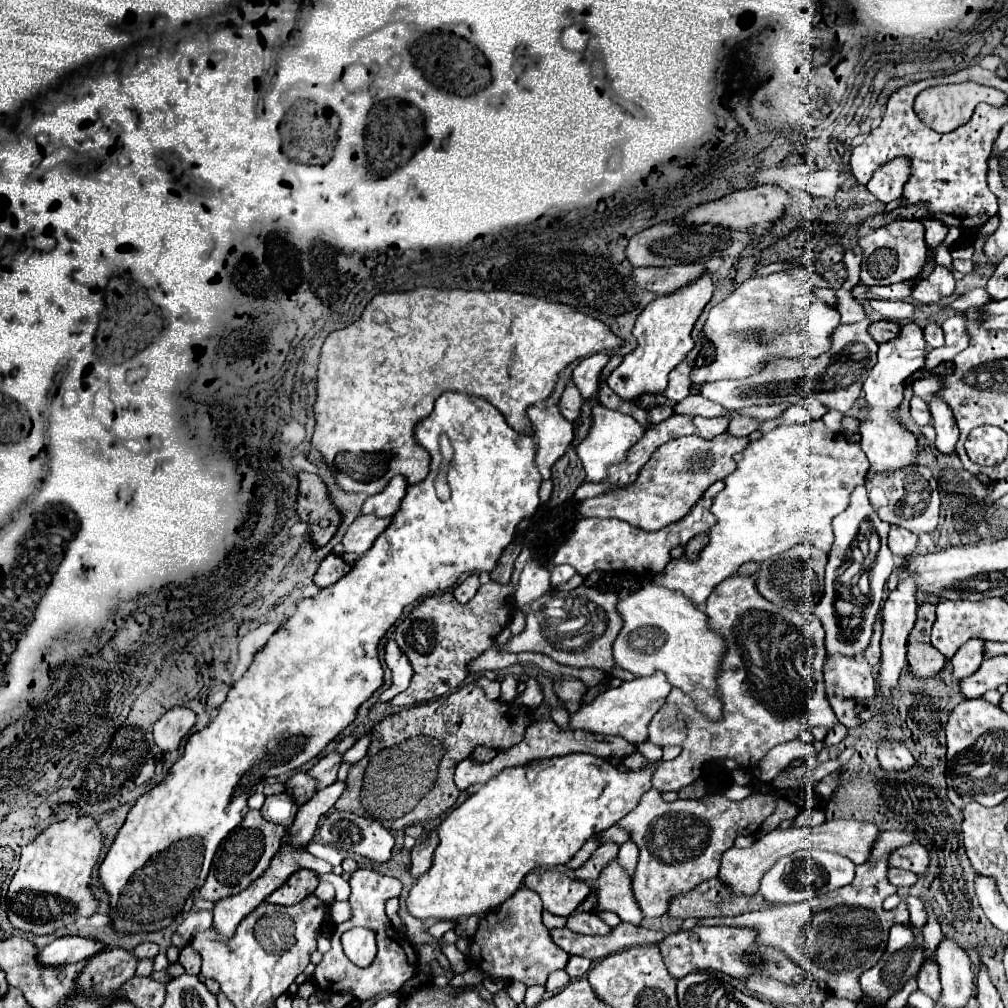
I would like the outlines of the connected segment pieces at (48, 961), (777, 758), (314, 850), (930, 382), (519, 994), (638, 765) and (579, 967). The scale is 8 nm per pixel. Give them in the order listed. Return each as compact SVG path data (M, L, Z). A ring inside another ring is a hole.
M63 936L63 938L57 938L55 942L51 942L49 946L45 946L39 952L39 960L45 966L71 964L71 962L79 962L79 960L91 958L97 952L101 952L103 948L107 948L107 944L103 944L99 940L93 940L93 938Z
M791 740L785 744L779 744L769 750L769 754L759 762L759 766L753 770L757 778L763 782L771 782L781 770L785 770L793 760L797 758L811 758L817 760L817 750L813 744L805 744L803 740Z
M311 842L311 844L307 846L307 850L309 850L313 856L319 856L321 860L325 860L325 862L331 862L333 866L339 866L339 864L343 862L343 856L341 856L341 852L339 852L337 848L333 848L333 846L329 846L329 844Z
M927 376L927 378L921 378L913 384L913 394L915 396L921 396L923 400L929 400L933 396L933 392L937 392L941 388L941 378L937 376Z
M507 982L507 994L517 1002L517 1004L521 1004L523 1002L523 998L525 998L525 990L527 990L527 986L525 984L521 984L521 982Z
M635 752L635 754L627 756L627 758L623 760L623 764L625 764L625 766L629 766L629 768L635 768L635 770L641 770L641 768L647 768L647 766L649 766L647 758L643 758L639 752Z
M571 956L571 958L569 958L569 964L565 966L565 972L567 972L573 980L577 980L577 978L583 978L589 968L591 968L591 962L589 962L589 960L585 960L583 956Z

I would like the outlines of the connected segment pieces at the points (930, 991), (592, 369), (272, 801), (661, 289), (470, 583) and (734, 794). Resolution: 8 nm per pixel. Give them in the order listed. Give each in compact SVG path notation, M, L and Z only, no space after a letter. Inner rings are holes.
M927 960L919 972L919 990L925 992L927 996L931 996L933 1000L937 1000L937 996L941 994L941 986L939 986L939 972L937 972L937 964L935 960Z
M593 354L593 356L587 356L583 358L577 368L573 370L573 384L577 386L581 398L587 402L587 400L593 400L595 394L597 394L597 378L599 378L599 372L601 368L607 364L609 356L607 354Z
M275 794L275 796L265 798L261 814L269 822L275 822L281 826L291 826L297 810L299 810L299 806L291 794Z
M681 264L669 268L635 268L633 278L641 288L665 296L691 284L693 278L699 278L705 272L707 268L703 264Z
M471 574L471 576L467 576L467 578L453 590L453 596L455 596L461 604L465 604L465 602L469 602L469 600L475 596L477 588L479 588L479 578L477 578L477 574Z
M733 784L729 790L725 790L725 798L733 800L733 802L735 800L745 800L751 794L753 794L753 790L749 786L737 786L737 784Z

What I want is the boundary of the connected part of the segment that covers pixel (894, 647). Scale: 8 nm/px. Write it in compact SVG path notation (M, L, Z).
M907 578L903 580L897 590L893 590L889 594L889 598L885 600L883 604L883 638L881 638L881 664L879 664L879 684L881 684L881 690L883 690L883 696L885 696L885 704L889 704L891 700L891 688L897 686L897 680L899 680L899 674L901 670L905 668L905 662L907 662L907 638L909 638L909 632L913 630L913 624L915 624L915 612L917 612L917 604L915 604L915 592L917 588L915 586L915 578Z

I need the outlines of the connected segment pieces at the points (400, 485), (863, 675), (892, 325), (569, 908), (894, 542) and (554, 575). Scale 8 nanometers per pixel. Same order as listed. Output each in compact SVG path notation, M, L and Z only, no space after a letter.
M395 476L383 492L367 498L361 512L363 514L375 514L379 518L393 516L393 512L397 512L397 508L401 506L401 500L407 492L407 486L409 486L409 482L403 476Z
M841 654L827 656L825 662L825 686L827 686L827 698L831 702L831 708L841 724L847 728L857 728L863 724L859 714L867 710L875 698L877 698L877 680L873 676L873 668L867 664L865 658L847 658Z
M879 320L879 322L873 322L869 326L869 334L873 336L873 340L877 344L883 344L883 342L897 338L899 332L901 332L901 326L897 322L891 322L891 320Z
M557 870L529 874L525 886L537 892L543 900L543 908L557 916L569 916L591 892L587 882L579 882Z
M891 526L887 542L889 542L889 550L895 556L907 556L907 554L913 554L917 546L917 536L901 526Z
M567 564L556 565L551 571L551 586L557 587L563 584L563 582L567 582L571 576L575 576L575 568L573 566Z

